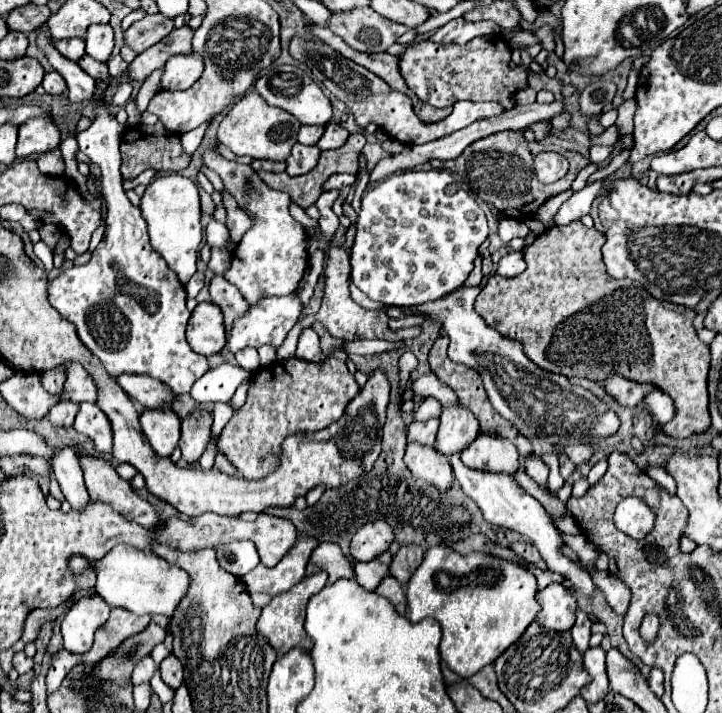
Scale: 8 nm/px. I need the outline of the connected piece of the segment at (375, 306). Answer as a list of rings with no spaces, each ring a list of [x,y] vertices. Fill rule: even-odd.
[[[349,277],[349,290],[352,299],[365,309],[383,311],[386,309],[386,307],[390,307],[388,305],[384,305],[383,303],[372,301],[369,297],[366,296],[366,294],[362,293],[362,291],[360,291],[353,284],[351,277]]]

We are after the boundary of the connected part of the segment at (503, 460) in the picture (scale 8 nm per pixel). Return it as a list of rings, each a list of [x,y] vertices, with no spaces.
[[[480,431],[478,437],[460,453],[466,467],[478,469],[478,471],[490,471],[490,473],[506,473],[516,475],[520,469],[518,461],[518,449],[508,439]]]

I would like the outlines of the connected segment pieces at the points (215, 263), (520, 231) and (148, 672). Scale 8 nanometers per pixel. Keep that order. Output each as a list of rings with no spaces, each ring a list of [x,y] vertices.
[[[211,248],[211,257],[208,267],[216,273],[216,275],[222,275],[222,271],[226,271],[230,266],[231,254],[222,248]]]
[[[502,219],[500,225],[498,225],[498,235],[504,243],[508,243],[514,237],[526,237],[528,233],[530,233],[528,227],[522,221],[516,221],[516,219]]]
[[[144,657],[136,665],[136,669],[132,673],[132,683],[146,683],[146,681],[150,681],[152,675],[154,675],[154,671],[156,671],[156,665],[154,665],[152,657]]]

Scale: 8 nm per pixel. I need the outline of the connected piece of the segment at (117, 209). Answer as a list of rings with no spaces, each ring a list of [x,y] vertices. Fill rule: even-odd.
[[[96,101],[94,121],[86,131],[78,135],[78,145],[80,151],[86,153],[92,159],[92,163],[96,163],[102,169],[100,193],[108,205],[106,233],[86,265],[72,265],[48,281],[48,301],[54,309],[58,309],[58,313],[64,319],[68,319],[76,327],[80,341],[102,361],[102,365],[112,377],[118,377],[120,373],[150,375],[162,381],[164,385],[168,385],[174,397],[180,397],[190,393],[194,381],[208,371],[208,359],[204,355],[194,353],[184,335],[186,323],[190,319],[184,285],[180,283],[178,275],[170,267],[166,267],[162,255],[152,249],[148,239],[146,219],[142,217],[142,211],[138,207],[132,207],[132,203],[128,201],[122,189],[122,175],[120,175],[122,133],[124,133],[124,125],[116,121],[114,113],[108,111],[108,105],[104,101]]]

